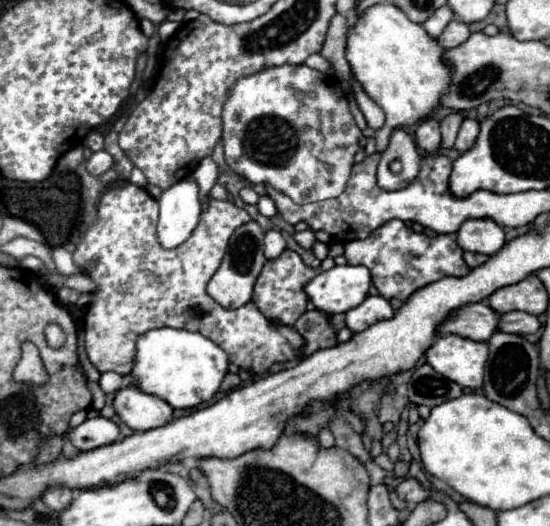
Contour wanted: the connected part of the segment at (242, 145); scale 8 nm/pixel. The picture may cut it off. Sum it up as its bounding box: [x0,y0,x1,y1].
[223,64,361,204]

